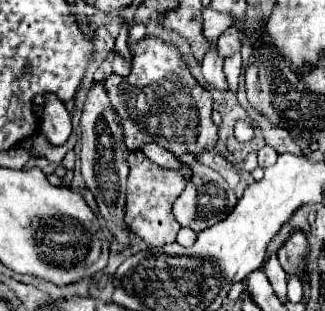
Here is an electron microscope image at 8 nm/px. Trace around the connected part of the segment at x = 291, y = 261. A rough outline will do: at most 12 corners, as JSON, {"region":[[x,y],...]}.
{"region":[[295,231],[277,253],[287,275],[309,283],[309,241]]}

